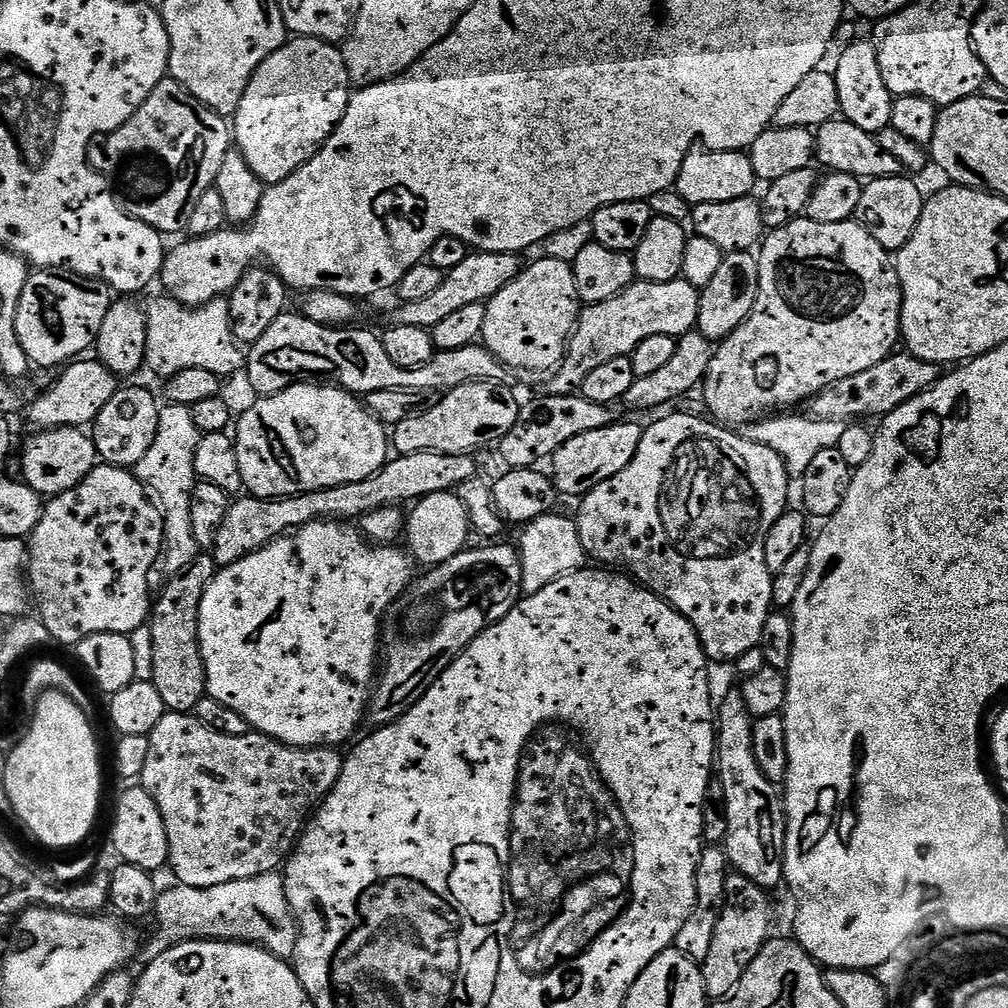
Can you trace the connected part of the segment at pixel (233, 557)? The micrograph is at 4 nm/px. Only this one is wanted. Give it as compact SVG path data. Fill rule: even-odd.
M419 452L418 454L396 454L383 468L379 468L370 478L362 482L346 482L346 486L334 486L317 492L307 492L301 496L290 496L279 500L260 500L254 495L244 494L233 499L225 521L218 528L218 538L210 554L220 568L230 566L252 552L265 546L279 536L306 526L315 520L359 521L361 516L389 506L404 506L409 502L422 499L423 496L451 492L471 476L477 475L478 469L471 455L451 456L441 452Z

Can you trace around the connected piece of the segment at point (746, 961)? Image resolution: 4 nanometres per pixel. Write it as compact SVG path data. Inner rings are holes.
M733 871L726 878L724 908L715 917L712 929L714 942L710 942L710 951L700 964L704 976L704 994L709 1001L723 1000L736 991L742 982L742 974L758 958L762 946L770 939L768 927L772 924L772 904L768 901L769 893L760 888L741 872Z

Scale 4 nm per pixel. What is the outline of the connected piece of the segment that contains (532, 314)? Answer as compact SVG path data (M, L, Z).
M549 256L539 259L529 268L527 265L505 288L498 290L498 294L494 294L491 300L487 301L482 344L509 369L525 368L528 372L549 371L548 373L551 373L564 362L566 349L569 347L582 315L582 301L569 261Z

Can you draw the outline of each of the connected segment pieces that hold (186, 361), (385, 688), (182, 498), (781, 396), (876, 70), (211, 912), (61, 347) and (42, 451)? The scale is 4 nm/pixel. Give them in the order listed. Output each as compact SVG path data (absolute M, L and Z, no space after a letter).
M159 294L146 304L148 334L146 336L146 368L161 378L182 370L210 370L227 378L246 364L246 352L232 329L231 306L227 299L211 300L199 308L190 308L173 296Z
M488 542L483 546L485 548L475 548L469 546L463 552L454 554L454 558L450 558L446 562L429 567L424 577L417 579L412 587L408 589L404 595L399 596L388 608L388 614L384 618L382 625L382 667L378 672L378 679L374 684L374 691L370 696L370 703L366 713L369 721L373 720L373 725L383 726L392 724L395 720L401 720L404 715L418 703L426 694L426 690L430 690L434 686L434 682L438 682L438 678L442 675L452 663L459 658L466 650L466 646L470 646L470 642L474 642L474 638L478 638L478 634L482 634L492 624L497 624L502 618L506 618L506 614L510 614L510 610L514 610L514 606L522 598L524 587L522 586L522 562L520 561L520 553L515 547L512 548L505 542Z
M165 403L158 414L158 434L150 442L150 450L134 466L136 477L154 497L154 503L164 516L164 551L162 568L168 574L181 572L201 551L194 542L193 519L190 518L192 495L198 483L194 456L198 454L201 432L194 426L194 414L186 404Z
M794 218L780 228L771 229L763 237L758 248L758 259L760 261L760 289L758 298L754 302L754 310L750 310L746 322L742 322L742 326L738 326L734 334L719 341L718 347L712 353L708 373L702 381L702 393L704 392L704 400L708 403L709 410L713 412L711 415L724 426L751 424L759 421L762 414L771 413L773 410L791 409L788 408L791 404L800 404L803 400L804 403L811 401L812 397L822 390L834 386L834 382L842 382L842 378L850 378L850 374L862 374L862 370L870 370L870 366L878 366L878 362L893 355L894 349L902 340L900 315L904 295L900 289L900 279L896 273L893 257L880 245L878 238L870 234L870 230L860 225L859 220L853 218L842 222L814 222L807 218Z
M871 39L856 40L853 44L846 45L836 60L834 75L843 119L854 122L854 126L873 134L878 134L891 125L894 97L882 78L876 45Z
M279 871L242 878L242 882L226 882L226 886L195 888L177 883L175 887L163 889L164 921L143 945L145 961L158 958L166 950L187 940L233 940L235 944L258 944L281 958L291 958L296 953L300 930L286 898L284 877Z
M36 270L28 277L25 289L22 290L21 301L18 302L16 332L22 350L36 368L56 368L67 365L84 352L93 347L98 338L98 330L102 330L102 322L106 322L106 314L114 299L111 288L102 280L92 280L89 276L65 274L60 270Z
M50 428L37 431L24 444L20 464L24 467L23 483L29 484L41 497L51 498L76 488L98 467L96 447L91 435L78 428Z

